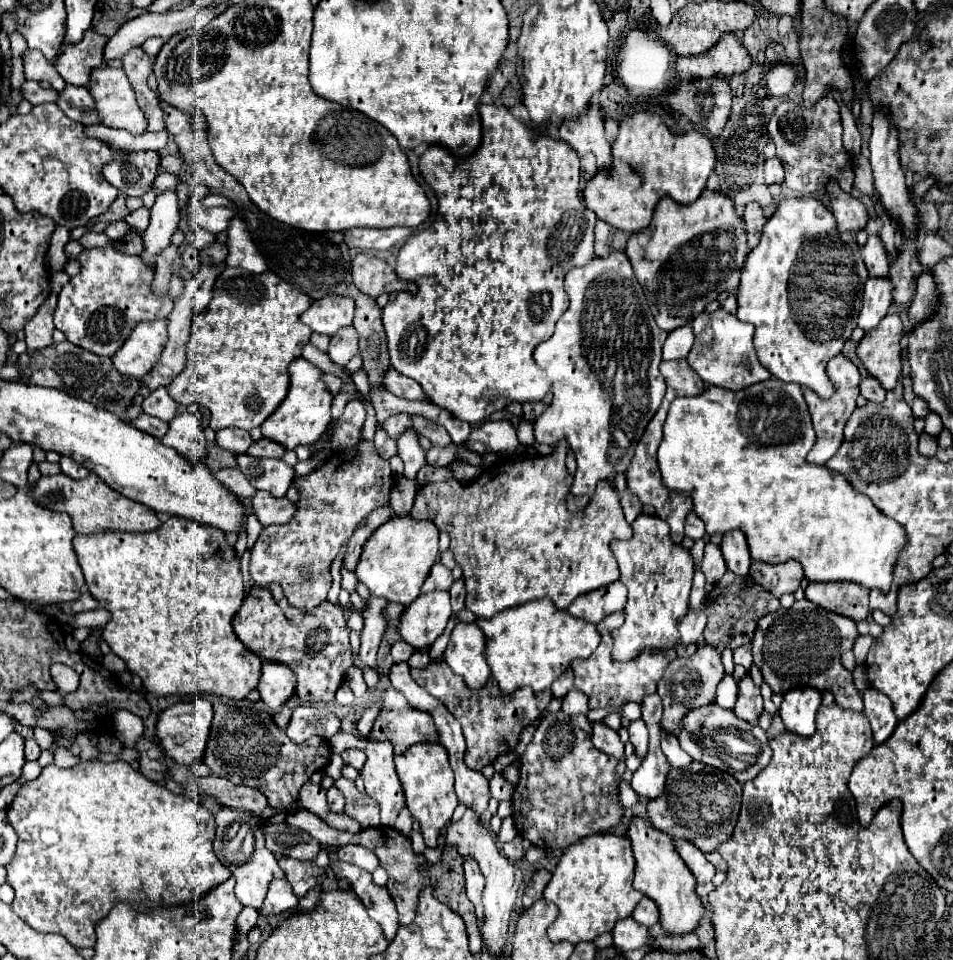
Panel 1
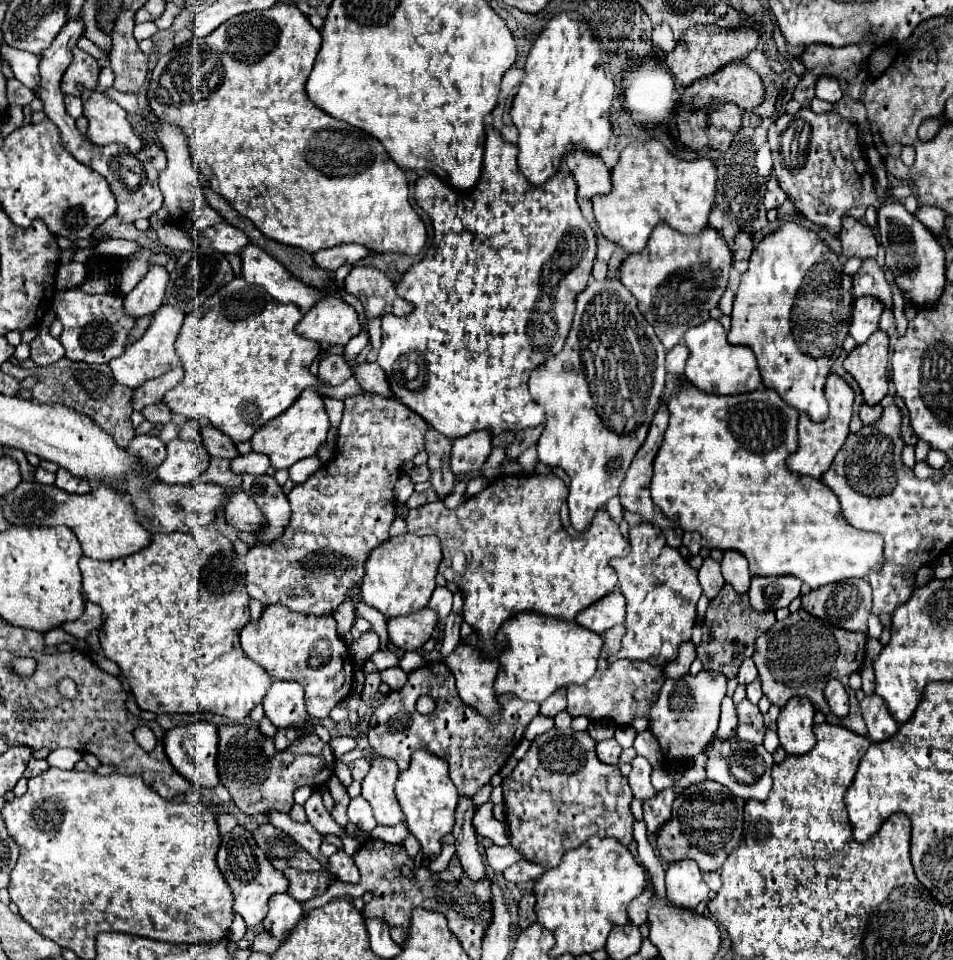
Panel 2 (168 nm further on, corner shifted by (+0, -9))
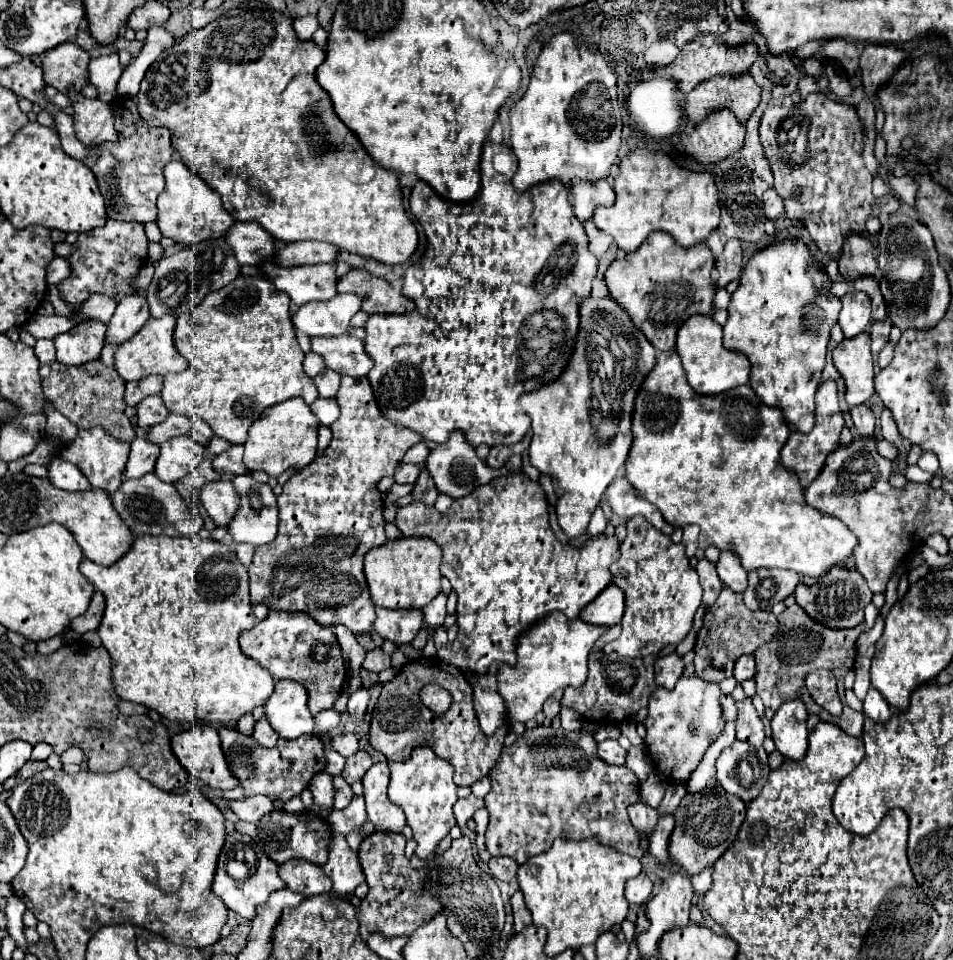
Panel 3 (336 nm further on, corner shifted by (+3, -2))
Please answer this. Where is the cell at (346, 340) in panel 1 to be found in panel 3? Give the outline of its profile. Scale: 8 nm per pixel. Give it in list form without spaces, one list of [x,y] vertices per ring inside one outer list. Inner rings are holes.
[[[328,369],[328,371],[320,373],[320,375],[316,375],[312,381],[314,381],[316,389],[318,389],[318,397],[324,397],[324,399],[336,397],[338,387],[340,387],[338,373],[330,373],[330,369]]]

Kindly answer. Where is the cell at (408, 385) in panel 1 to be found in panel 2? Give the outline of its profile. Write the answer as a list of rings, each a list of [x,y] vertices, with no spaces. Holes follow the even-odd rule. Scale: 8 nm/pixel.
[[[363,362],[359,366],[353,366],[353,374],[357,378],[357,382],[371,394],[379,394],[385,398],[393,398],[393,392],[389,388],[389,380],[383,372],[383,368],[379,368],[375,362]]]

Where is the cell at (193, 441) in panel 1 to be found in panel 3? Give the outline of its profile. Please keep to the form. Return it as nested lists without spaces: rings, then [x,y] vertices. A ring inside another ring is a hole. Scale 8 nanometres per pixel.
[[[190,435],[172,437],[160,445],[156,461],[156,475],[166,483],[176,483],[194,471],[204,459],[204,447],[198,445]]]

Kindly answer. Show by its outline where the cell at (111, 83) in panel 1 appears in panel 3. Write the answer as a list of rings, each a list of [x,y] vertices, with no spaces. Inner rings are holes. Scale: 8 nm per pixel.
[[[70,93],[70,101],[74,109],[74,133],[78,141],[88,147],[98,147],[104,141],[118,141],[112,109],[108,103],[100,99],[86,99],[80,93]]]

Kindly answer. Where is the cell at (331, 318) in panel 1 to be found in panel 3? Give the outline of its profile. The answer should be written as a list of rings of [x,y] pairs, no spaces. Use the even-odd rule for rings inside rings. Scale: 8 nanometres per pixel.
[[[354,293],[336,295],[330,301],[312,301],[302,307],[292,317],[296,329],[306,335],[342,335],[350,327],[350,319],[360,311],[360,297]]]

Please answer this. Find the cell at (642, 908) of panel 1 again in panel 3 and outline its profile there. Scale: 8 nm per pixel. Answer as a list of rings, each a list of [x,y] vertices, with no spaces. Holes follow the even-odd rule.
[[[640,873],[638,877],[626,881],[626,899],[630,901],[630,905],[646,903],[650,893],[652,893],[652,881],[648,879],[646,873]]]

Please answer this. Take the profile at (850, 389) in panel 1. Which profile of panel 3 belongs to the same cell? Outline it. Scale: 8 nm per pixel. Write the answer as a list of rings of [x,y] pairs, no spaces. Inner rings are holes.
[[[826,381],[826,383],[820,385],[820,389],[816,393],[816,423],[814,423],[814,429],[810,433],[806,433],[806,435],[792,431],[790,437],[788,437],[788,441],[786,441],[786,445],[780,451],[780,459],[782,459],[784,469],[798,473],[800,485],[804,489],[822,471],[826,457],[834,449],[838,449],[838,441],[840,441],[842,427],[844,427],[844,417],[842,417],[840,407],[838,407],[838,389],[836,389],[836,383],[834,381]]]

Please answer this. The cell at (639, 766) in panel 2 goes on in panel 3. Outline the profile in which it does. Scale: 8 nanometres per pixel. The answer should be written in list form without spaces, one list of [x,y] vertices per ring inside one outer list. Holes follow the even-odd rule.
[[[636,803],[628,809],[628,815],[630,815],[630,821],[634,825],[634,829],[638,831],[638,837],[640,837],[640,847],[644,851],[648,851],[650,847],[650,833],[654,831],[656,823],[658,823],[658,815],[656,815],[656,809],[652,807],[646,807],[644,803]]]

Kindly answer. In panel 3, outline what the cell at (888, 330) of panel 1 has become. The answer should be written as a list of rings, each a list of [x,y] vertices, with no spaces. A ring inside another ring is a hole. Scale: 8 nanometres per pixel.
[[[860,333],[844,339],[832,349],[832,361],[846,383],[848,405],[862,405],[874,395],[874,359],[870,353],[870,335]]]

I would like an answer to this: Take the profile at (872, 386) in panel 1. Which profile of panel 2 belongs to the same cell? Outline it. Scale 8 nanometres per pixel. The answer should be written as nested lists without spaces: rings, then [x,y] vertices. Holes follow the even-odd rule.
[[[861,404],[861,408],[859,408],[859,416],[861,416],[861,420],[863,420],[863,424],[871,424],[873,420],[877,420],[879,416],[881,416],[881,412],[883,412],[883,406],[881,404],[877,404],[877,406],[871,406],[871,404]]]

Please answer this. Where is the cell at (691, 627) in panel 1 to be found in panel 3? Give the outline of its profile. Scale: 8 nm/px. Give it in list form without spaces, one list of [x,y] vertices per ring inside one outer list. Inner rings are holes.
[[[670,653],[670,655],[656,659],[654,671],[656,671],[656,685],[672,689],[676,685],[676,681],[682,677],[684,663],[676,653]]]

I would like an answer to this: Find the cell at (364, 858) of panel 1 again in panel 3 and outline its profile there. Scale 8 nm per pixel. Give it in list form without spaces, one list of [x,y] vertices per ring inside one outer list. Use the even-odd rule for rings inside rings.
[[[334,835],[330,845],[330,855],[322,867],[332,879],[332,891],[338,895],[352,893],[360,883],[364,883],[364,873],[358,861],[358,853],[352,851],[342,835]]]

